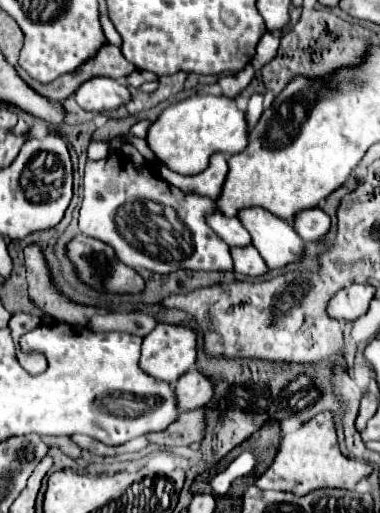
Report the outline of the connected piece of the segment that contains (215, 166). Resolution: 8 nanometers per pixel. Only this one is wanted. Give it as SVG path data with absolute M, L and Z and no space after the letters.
M214 154L210 158L210 166L196 176L178 176L176 172L170 172L168 168L160 168L160 176L168 184L174 184L176 188L180 188L186 194L210 196L212 200L216 200L220 196L226 172L228 172L228 166L226 166L226 158L222 154Z

